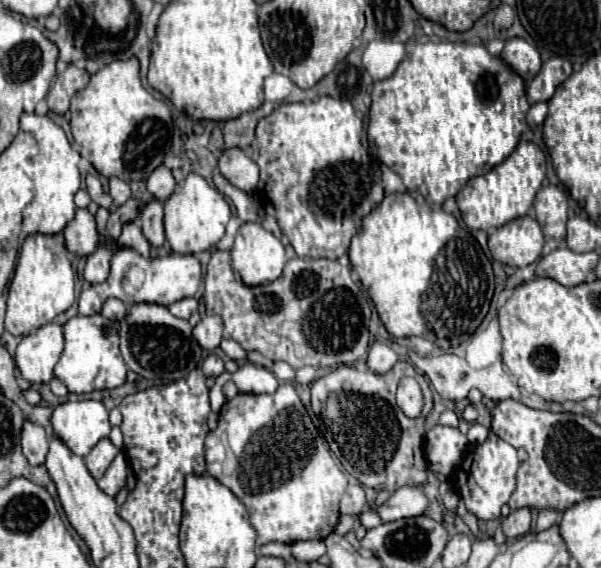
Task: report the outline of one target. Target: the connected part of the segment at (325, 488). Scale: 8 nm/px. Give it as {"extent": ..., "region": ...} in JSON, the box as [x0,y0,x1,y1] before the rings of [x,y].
{"extent":[205,383,347,547],"region":[[[291,383],[279,385],[273,395],[239,393],[233,399],[227,399],[217,429],[207,433],[205,461],[207,473],[231,489],[231,493],[245,505],[249,521],[257,531],[259,547],[269,541],[291,545],[305,539],[325,539],[335,529],[339,519],[339,497],[347,487],[347,477],[341,465],[333,459],[325,437],[315,429]]]}

